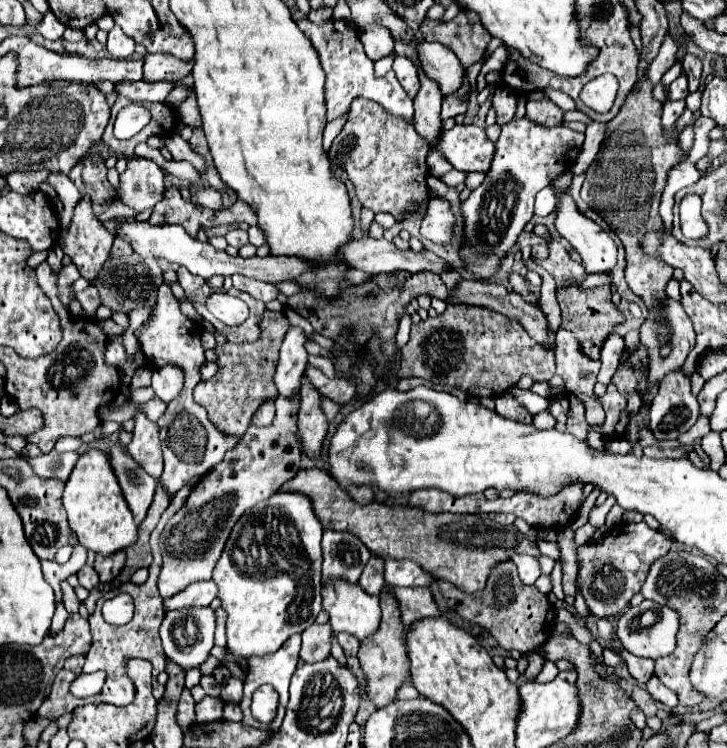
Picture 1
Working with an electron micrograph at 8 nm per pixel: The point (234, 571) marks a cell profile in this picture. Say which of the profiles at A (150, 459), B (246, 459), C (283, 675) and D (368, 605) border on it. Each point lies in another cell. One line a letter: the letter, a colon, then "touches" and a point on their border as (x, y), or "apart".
A: apart
B: touches (234, 526)
C: touches (276, 650)
D: touches (320, 595)

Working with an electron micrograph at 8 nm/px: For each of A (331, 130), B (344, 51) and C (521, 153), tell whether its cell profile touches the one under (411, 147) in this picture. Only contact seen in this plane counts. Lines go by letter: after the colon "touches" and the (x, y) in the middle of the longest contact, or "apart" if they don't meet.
A: touches (339, 131)
B: touches (381, 106)
C: apart

